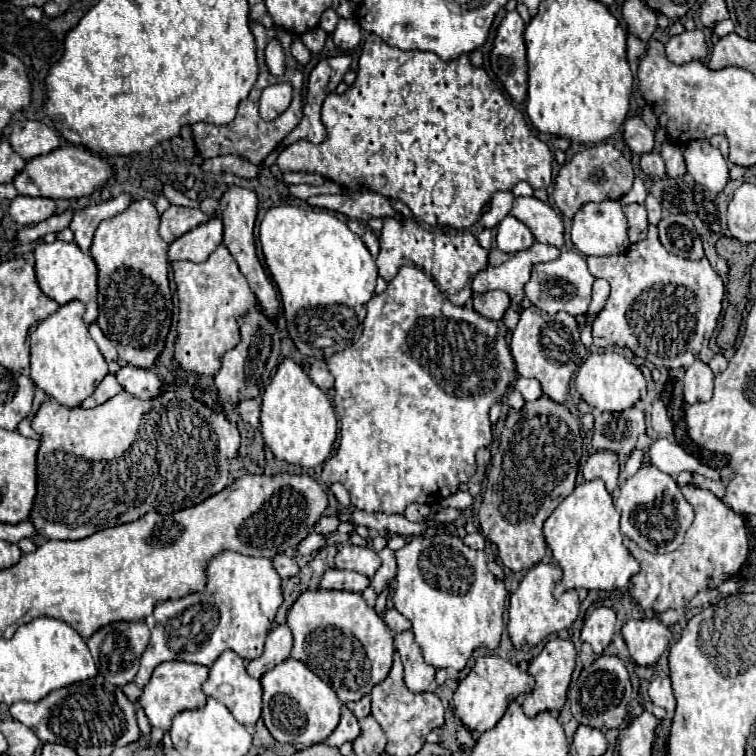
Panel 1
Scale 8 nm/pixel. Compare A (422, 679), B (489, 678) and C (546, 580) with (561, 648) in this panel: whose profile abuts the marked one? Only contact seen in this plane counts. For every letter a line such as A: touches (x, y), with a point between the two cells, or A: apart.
A: apart
B: touches (533, 685)
C: touches (549, 637)

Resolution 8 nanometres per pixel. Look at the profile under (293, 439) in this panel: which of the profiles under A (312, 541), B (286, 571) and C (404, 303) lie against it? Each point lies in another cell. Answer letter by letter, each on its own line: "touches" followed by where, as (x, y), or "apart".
A: apart
B: apart
C: touches (333, 407)

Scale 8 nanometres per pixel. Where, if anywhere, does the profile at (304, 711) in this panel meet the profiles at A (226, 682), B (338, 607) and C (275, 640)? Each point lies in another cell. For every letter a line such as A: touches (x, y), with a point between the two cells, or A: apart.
A: touches (261, 698)
B: touches (319, 678)
C: touches (274, 666)

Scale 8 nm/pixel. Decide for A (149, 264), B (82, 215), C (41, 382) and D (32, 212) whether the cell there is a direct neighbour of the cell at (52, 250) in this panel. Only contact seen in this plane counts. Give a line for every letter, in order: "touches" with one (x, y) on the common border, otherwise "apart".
A: touches (96, 289)
B: touches (80, 248)
C: touches (84, 308)
D: apart

